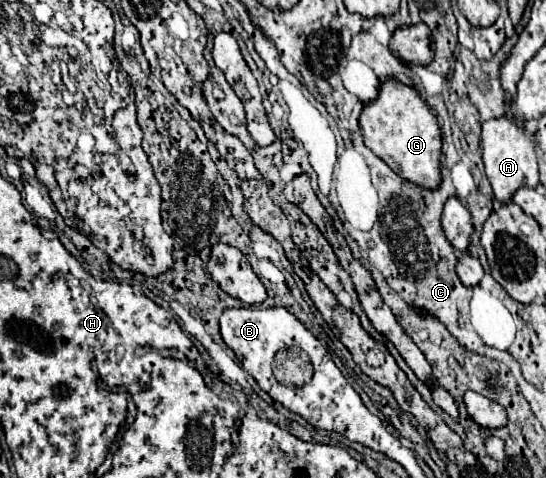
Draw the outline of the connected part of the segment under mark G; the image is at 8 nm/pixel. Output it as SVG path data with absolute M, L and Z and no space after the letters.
M394 79L382 81L378 97L366 103L360 113L360 129L364 145L372 149L394 173L426 189L436 189L440 185L440 127L430 107L412 85Z

